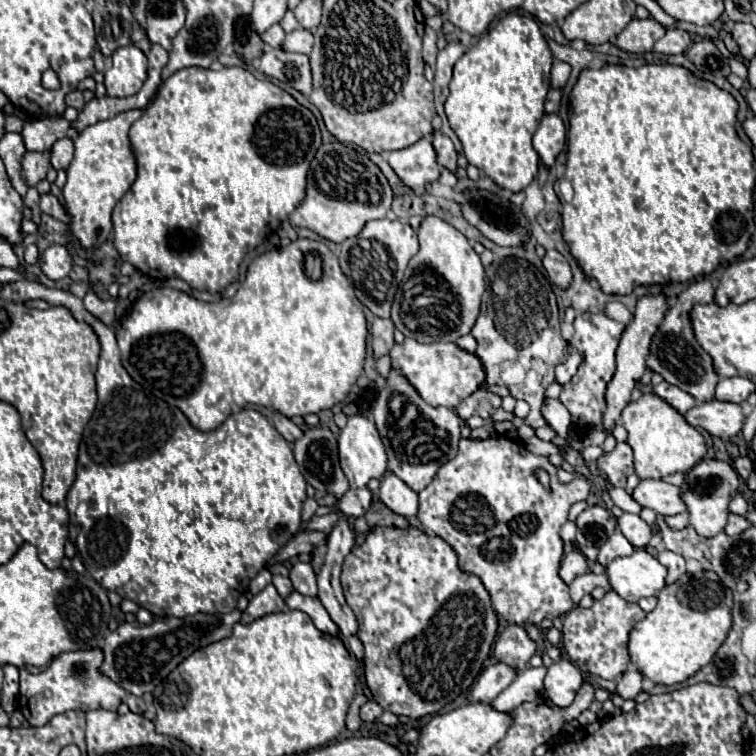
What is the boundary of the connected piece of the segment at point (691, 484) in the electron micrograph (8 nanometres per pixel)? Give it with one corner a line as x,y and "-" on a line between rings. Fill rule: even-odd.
703,460
695,468
691,468
691,472
685,474
685,482
681,486
683,500
691,514
689,524
701,538
713,538
719,532
723,532
729,514
727,504
737,494
737,486
739,486
739,474
735,472
735,468
731,468
731,464
721,460

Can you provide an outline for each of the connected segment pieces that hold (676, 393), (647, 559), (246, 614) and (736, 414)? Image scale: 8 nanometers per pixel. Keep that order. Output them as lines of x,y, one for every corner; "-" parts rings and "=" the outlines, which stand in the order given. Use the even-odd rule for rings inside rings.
661,382
661,384
653,386
651,392
653,392
655,396
663,398
667,404
671,404
671,406
673,406
677,412
681,412
681,414
685,414
685,412
695,404
695,400
693,400
691,396
687,396
687,392
675,388
675,386
667,384
667,382
=
643,548
631,556
613,560
605,570
611,588
627,602
639,602
639,598
655,596
665,588
667,568
=
267,584
245,609
242,616
242,623
251,623
265,614
271,614
271,612
283,612
287,610
287,604
285,600
279,596
279,592
275,590
273,584
=
711,400
711,402
695,404
685,414
685,420
693,428
703,428
711,436
717,436
727,442
731,436
735,436
743,428
745,416
741,414
739,404

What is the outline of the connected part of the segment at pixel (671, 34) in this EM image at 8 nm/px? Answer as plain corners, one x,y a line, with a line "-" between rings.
667,30
661,40
655,42
653,52
659,54
683,54
691,44
691,36
685,30

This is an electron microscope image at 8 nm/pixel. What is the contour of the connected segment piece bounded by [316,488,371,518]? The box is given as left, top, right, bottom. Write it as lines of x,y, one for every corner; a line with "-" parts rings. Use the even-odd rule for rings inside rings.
351,488
341,498
337,498
335,504
331,504
331,506
319,506
316,515
322,516
339,510
345,516
359,518
359,516
365,514
365,510
369,508
369,504
371,504
371,492
369,492
369,488

